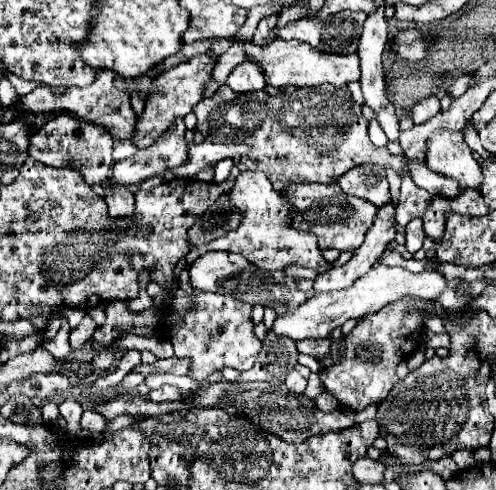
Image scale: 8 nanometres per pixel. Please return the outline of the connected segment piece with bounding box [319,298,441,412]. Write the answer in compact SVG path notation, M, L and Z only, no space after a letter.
M403 298L395 304L381 308L377 314L369 314L349 336L347 336L347 352L345 358L319 372L323 388L333 394L343 406L361 412L369 404L379 404L389 396L391 388L397 384L395 368L407 358L419 342L421 336L421 314L419 310L427 308L431 314L441 314L441 306L429 300L413 300Z

